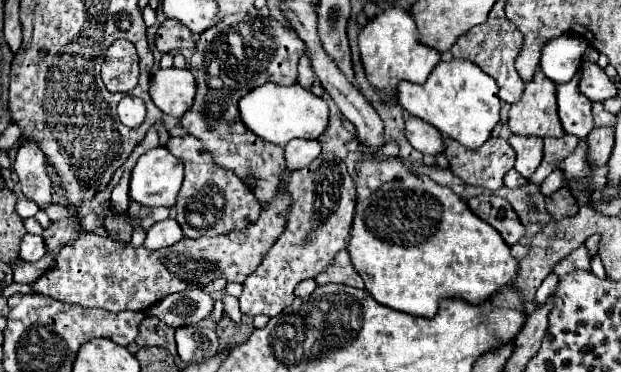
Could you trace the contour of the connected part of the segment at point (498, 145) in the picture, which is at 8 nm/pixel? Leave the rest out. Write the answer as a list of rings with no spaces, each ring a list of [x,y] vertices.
[[[490,136],[478,150],[468,150],[468,148],[460,146],[452,138],[444,138],[444,154],[446,154],[448,162],[450,162],[450,172],[454,176],[458,176],[464,184],[482,186],[482,188],[492,190],[492,192],[504,186],[504,174],[508,170],[512,170],[514,162],[516,162],[514,148],[506,140],[496,138],[496,136]]]

